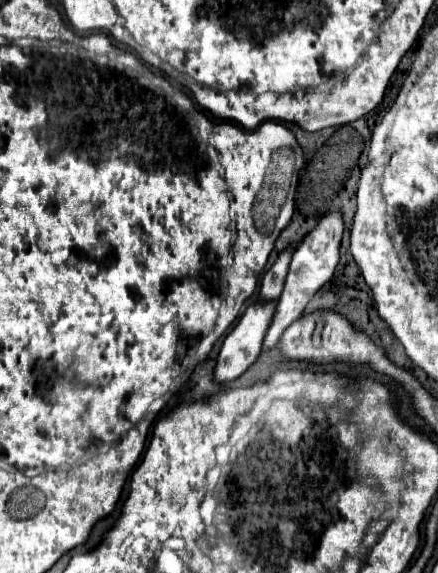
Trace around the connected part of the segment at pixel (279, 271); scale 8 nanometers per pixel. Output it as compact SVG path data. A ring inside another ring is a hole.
M287 246L279 258L275 260L275 264L265 272L263 280L261 280L261 294L259 300L277 300L283 292L283 284L287 278L287 268L291 264L291 256L295 252L295 246Z

